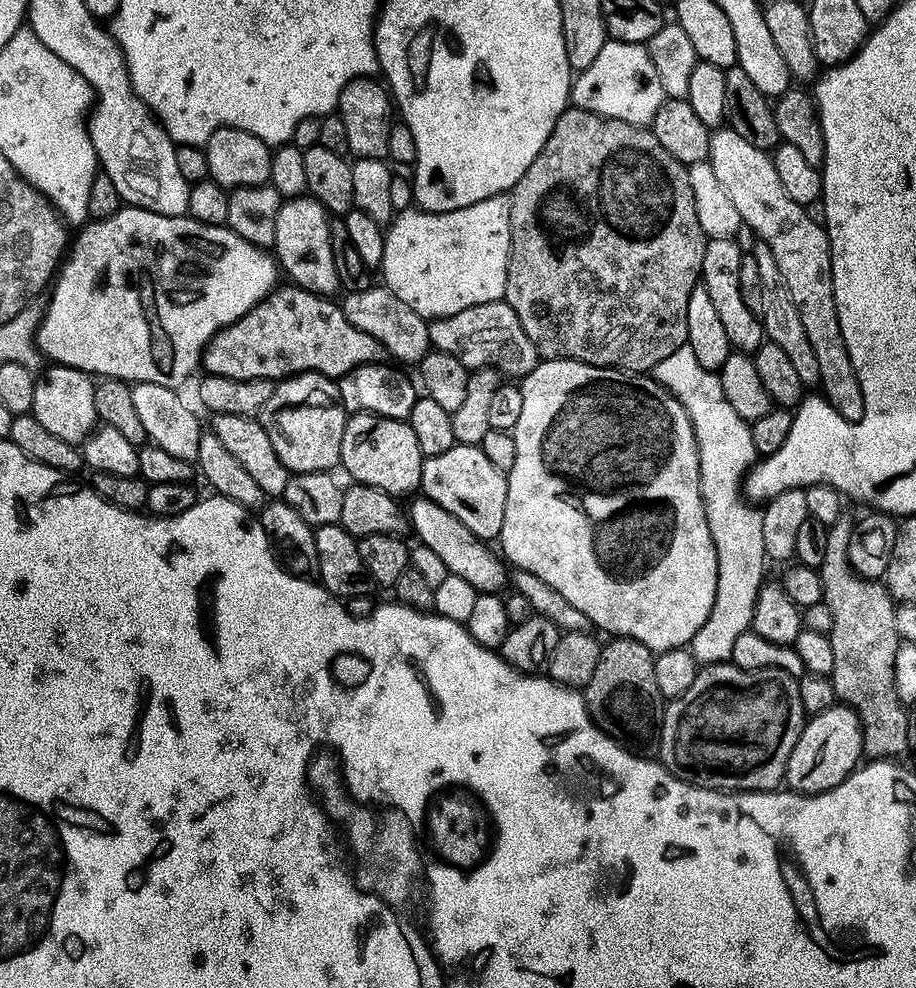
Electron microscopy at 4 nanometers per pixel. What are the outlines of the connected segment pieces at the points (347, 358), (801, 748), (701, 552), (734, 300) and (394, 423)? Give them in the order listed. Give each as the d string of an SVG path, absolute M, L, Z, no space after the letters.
M277 287L266 299L258 302L258 306L238 318L238 322L226 326L208 343L202 357L202 368L207 375L279 382L298 372L320 372L324 376L339 378L362 363L360 340L364 343L365 361L385 359L384 348L370 338L370 334L355 328L339 303L315 296L305 288L287 287Z
M836 702L805 723L798 742L794 742L794 750L790 750L790 762L786 762L784 771L784 784L802 796L829 792L856 771L863 756L864 727L860 724L858 714L847 704Z
M545 359L536 365L529 376L523 377L522 415L514 430L518 454L514 454L514 466L506 473L506 518L502 518L502 530L498 544L504 547L503 555L513 560L516 568L525 568L530 574L538 574L542 582L554 586L570 606L578 606L597 629L605 628L613 637L629 636L642 642L653 654L671 648L691 645L698 630L710 617L718 586L718 558L710 526L706 522L706 510L700 493L700 467L696 454L696 439L690 418L675 396L648 374L619 372L617 368L595 368L577 360Z
M733 238L709 240L706 254L702 254L700 283L710 294L711 302L715 305L715 311L723 323L731 347L737 352L754 354L760 349L761 344L765 343L766 337L761 317L752 312L750 306L746 306L746 302L742 302L742 286L738 286L738 270L742 267L745 253L736 243Z
M353 412L346 422L346 430L342 430L339 467L345 468L355 483L374 486L395 498L419 489L425 459L422 450L418 450L418 437L410 430L407 420L375 416L372 412Z

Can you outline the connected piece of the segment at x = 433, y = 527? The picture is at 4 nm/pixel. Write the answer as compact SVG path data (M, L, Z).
M423 494L417 495L416 498L417 500L412 505L407 505L406 508L407 521L411 531L416 531L415 539L421 544L430 546L430 550L434 550L437 561L447 568L449 573L470 582L478 593L499 593L501 591L499 588L506 584L505 561L499 555L496 557L488 549L491 547L485 541L478 539L466 526L462 526L462 522L458 522L458 518L454 518L454 514L450 514L450 510L442 510L442 506L438 506L438 502L429 500Z

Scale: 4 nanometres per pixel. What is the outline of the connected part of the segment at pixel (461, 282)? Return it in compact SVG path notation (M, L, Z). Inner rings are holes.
M507 195L491 196L474 206L449 212L425 212L418 207L402 208L393 215L384 233L383 287L392 292L410 310L431 322L458 314L467 307L482 306L505 299L508 261L512 259L510 199Z

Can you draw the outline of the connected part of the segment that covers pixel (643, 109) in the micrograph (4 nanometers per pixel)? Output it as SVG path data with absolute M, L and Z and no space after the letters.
M611 38L605 39L602 50L598 50L590 66L575 73L570 93L571 103L577 108L641 126L651 125L665 99L662 81L658 78L658 70L654 70L654 62L650 62L647 47Z

